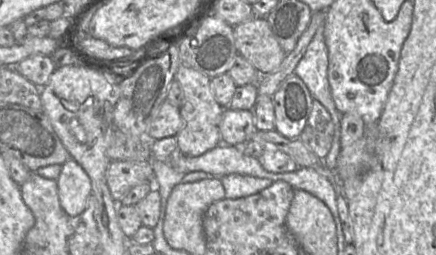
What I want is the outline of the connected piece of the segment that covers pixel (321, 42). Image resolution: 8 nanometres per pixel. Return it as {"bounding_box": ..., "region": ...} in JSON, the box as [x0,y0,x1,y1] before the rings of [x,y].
{"bounding_box":[294,27,343,170],"region":[[[324,27],[316,30],[306,51],[298,62],[294,74],[306,84],[313,100],[317,100],[329,111],[335,126],[332,147],[328,155],[322,160],[330,170],[335,170],[340,146],[340,124],[343,114],[340,113],[333,101],[328,78],[328,51],[324,38]]]}

